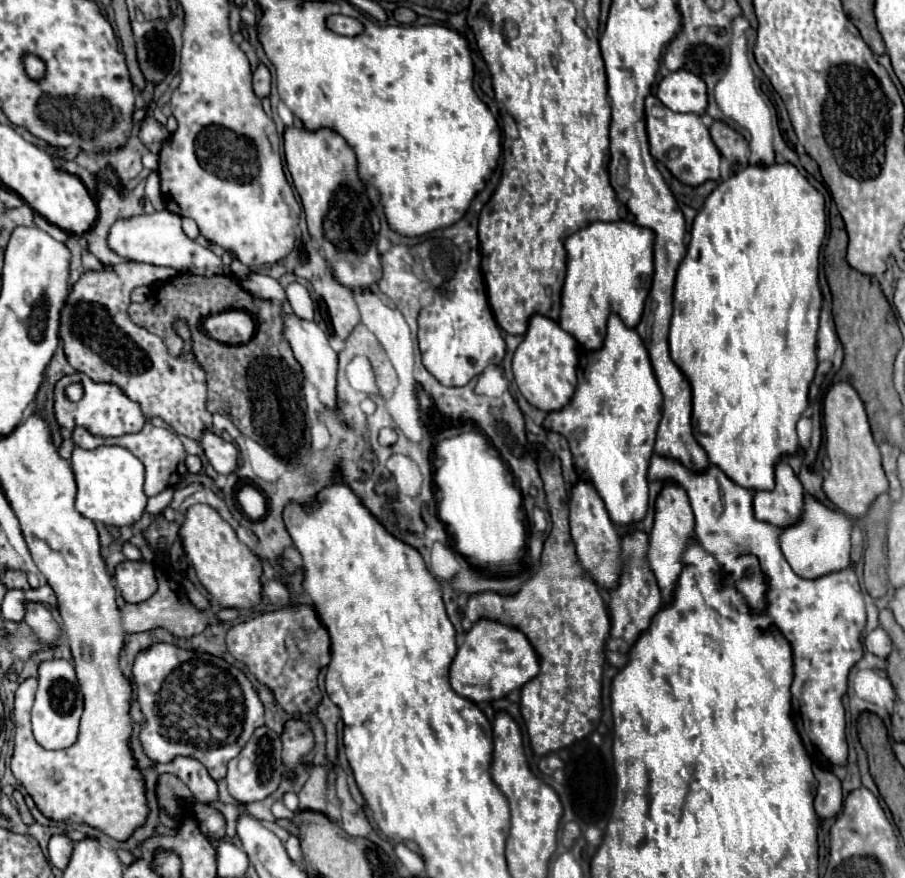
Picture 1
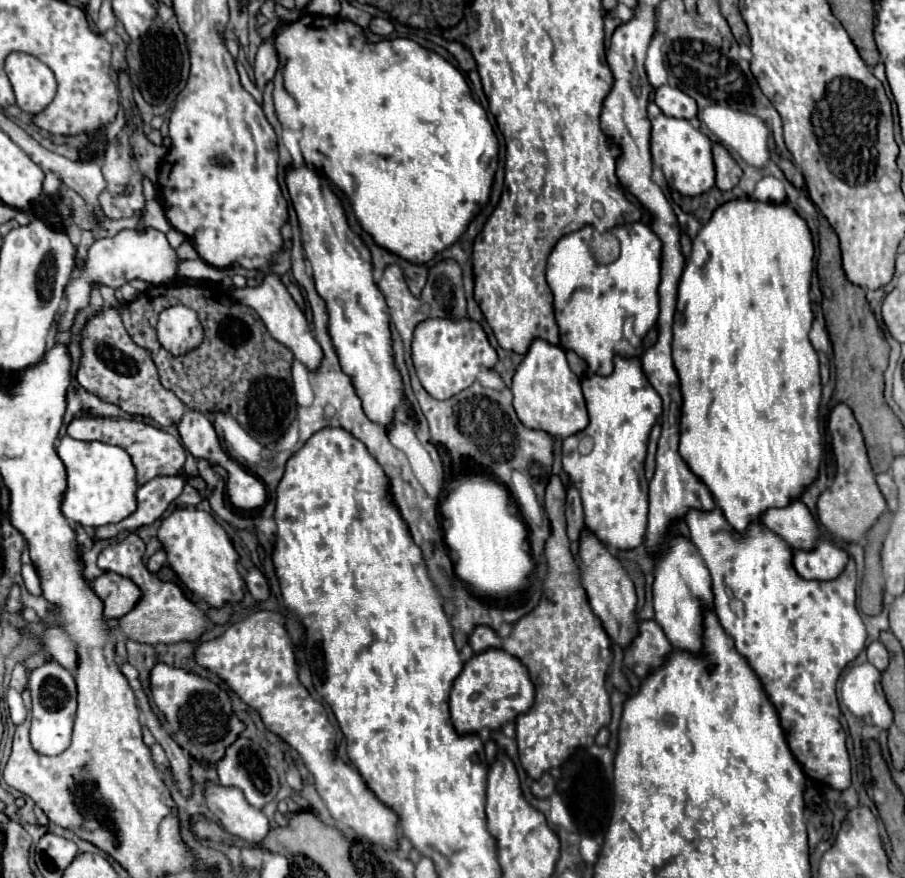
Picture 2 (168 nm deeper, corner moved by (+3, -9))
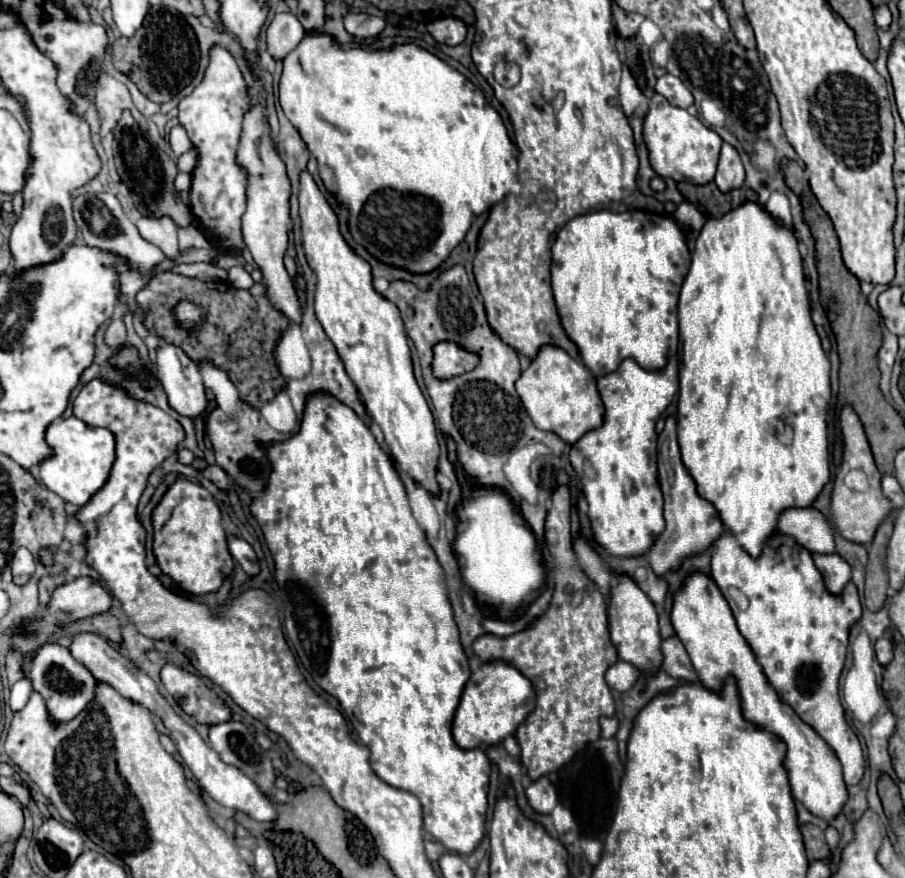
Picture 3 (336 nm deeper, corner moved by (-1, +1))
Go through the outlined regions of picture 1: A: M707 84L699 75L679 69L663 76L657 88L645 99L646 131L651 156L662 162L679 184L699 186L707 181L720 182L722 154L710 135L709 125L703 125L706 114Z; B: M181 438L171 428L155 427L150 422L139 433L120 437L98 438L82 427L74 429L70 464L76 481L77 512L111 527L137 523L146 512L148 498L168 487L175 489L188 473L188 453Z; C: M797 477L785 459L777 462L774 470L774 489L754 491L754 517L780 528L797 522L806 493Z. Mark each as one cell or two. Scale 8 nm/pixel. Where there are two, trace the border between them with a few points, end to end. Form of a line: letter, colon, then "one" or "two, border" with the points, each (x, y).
A: two, border (654, 91), (655, 95), (672, 110), (695, 112), (703, 117)
B: two, border (74, 446), (87, 450), (102, 444), (126, 448), (143, 465), (143, 491), (148, 497)
C: one

